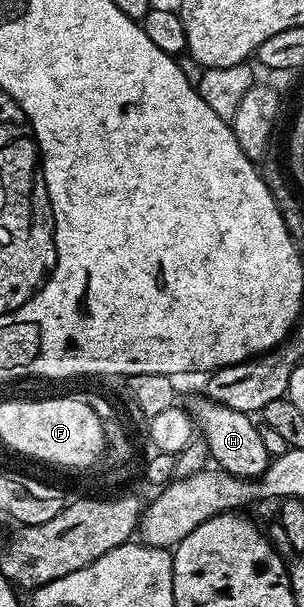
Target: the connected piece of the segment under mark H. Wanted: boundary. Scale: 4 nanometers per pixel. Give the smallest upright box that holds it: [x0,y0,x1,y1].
[191,397,271,479]

